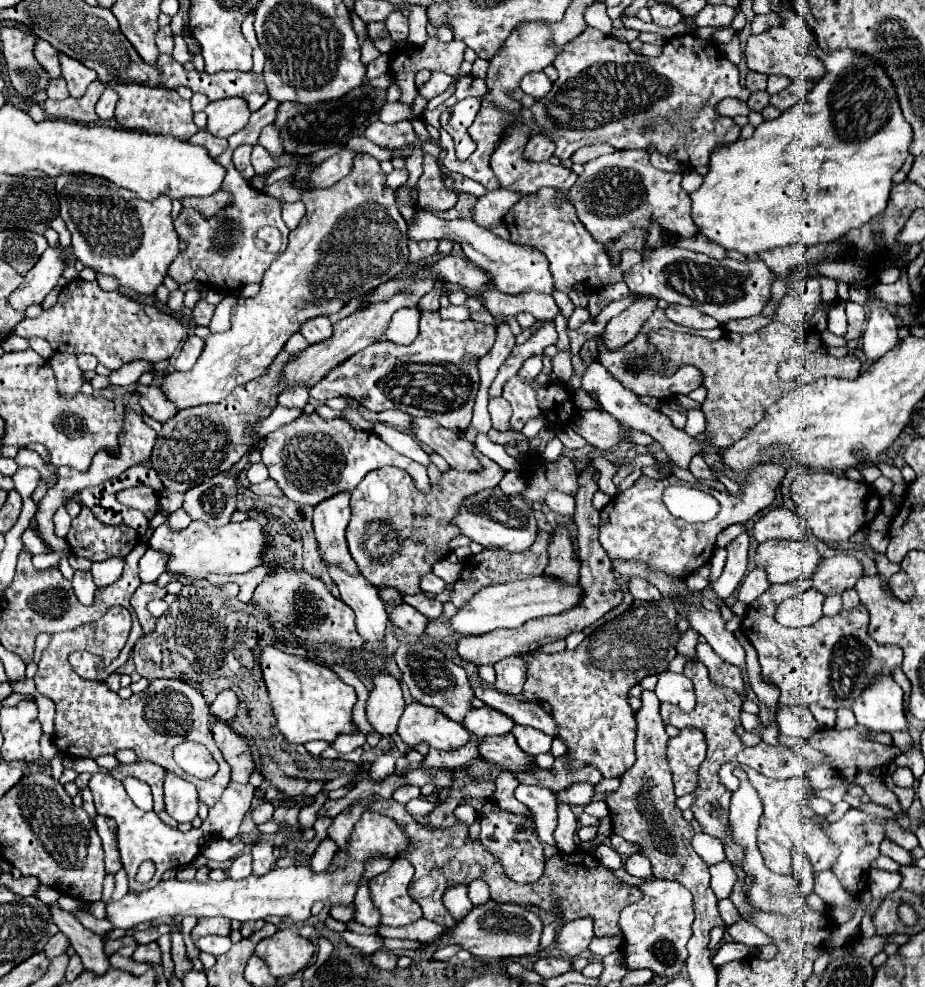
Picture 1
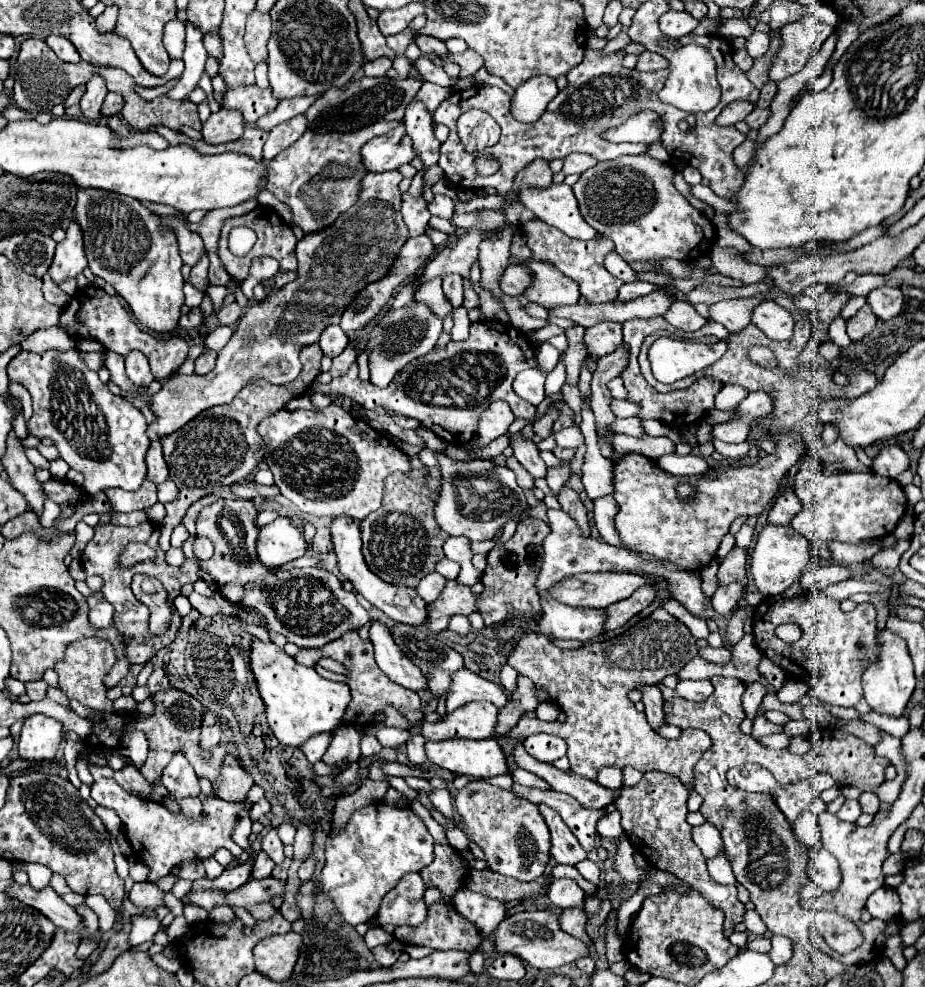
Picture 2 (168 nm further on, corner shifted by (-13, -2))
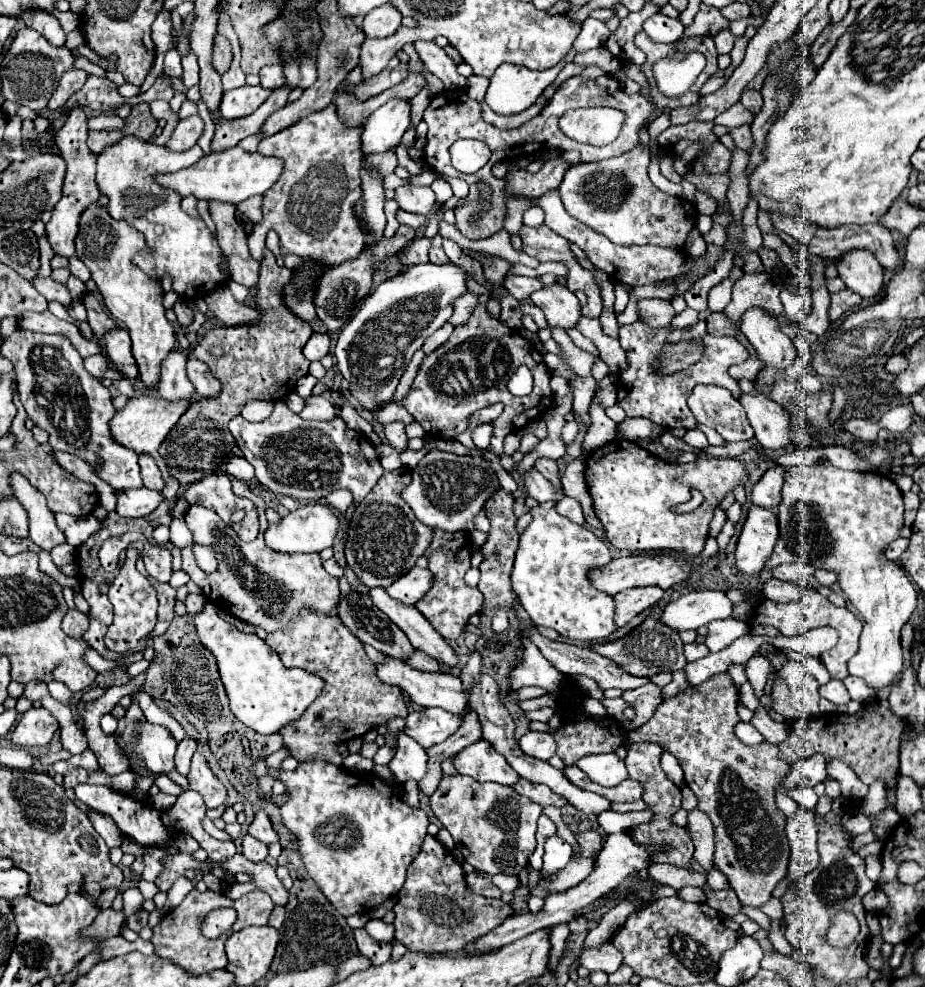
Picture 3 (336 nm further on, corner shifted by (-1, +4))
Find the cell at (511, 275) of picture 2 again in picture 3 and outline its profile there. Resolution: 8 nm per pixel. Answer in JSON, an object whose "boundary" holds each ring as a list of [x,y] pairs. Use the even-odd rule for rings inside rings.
{"boundary":[[[509,274],[503,280],[503,286],[511,292],[511,296],[515,296],[517,300],[527,300],[535,290],[539,290],[543,284],[539,278],[527,278],[527,276],[515,276]]]}

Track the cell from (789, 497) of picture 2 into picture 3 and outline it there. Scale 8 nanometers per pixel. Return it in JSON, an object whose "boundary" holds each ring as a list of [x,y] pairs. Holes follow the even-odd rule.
{"boundary":[[[773,466],[769,468],[763,478],[755,484],[753,488],[753,504],[767,508],[767,510],[775,510],[781,504],[781,488],[783,488],[783,472],[785,468],[781,466]]]}

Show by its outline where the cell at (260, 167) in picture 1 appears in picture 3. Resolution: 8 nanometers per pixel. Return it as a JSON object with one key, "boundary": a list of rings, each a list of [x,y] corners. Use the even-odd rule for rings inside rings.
{"boundary":[[[329,104],[325,110],[313,112],[305,116],[301,122],[261,140],[259,152],[263,156],[277,156],[285,162],[281,178],[277,184],[269,188],[269,192],[263,196],[263,222],[255,224],[253,232],[247,238],[249,252],[259,262],[265,250],[265,234],[273,228],[277,230],[281,238],[281,250],[293,252],[299,258],[313,258],[317,262],[325,262],[327,266],[337,266],[345,260],[353,260],[359,256],[359,252],[365,248],[365,236],[357,226],[357,218],[353,214],[355,202],[361,198],[361,162],[363,152],[359,148],[361,142],[361,130],[363,126],[347,126],[333,104]]]}

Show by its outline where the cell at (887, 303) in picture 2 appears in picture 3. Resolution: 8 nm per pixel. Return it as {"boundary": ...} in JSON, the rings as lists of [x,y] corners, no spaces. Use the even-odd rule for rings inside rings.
{"boundary":[[[853,250],[839,258],[837,264],[839,278],[845,286],[857,292],[861,298],[877,300],[883,292],[883,268],[877,264],[873,254],[863,250]]]}

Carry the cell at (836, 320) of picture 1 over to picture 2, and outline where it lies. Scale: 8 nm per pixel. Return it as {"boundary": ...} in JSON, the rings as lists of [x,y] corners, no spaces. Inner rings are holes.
{"boundary":[[[851,296],[851,300],[847,300],[847,304],[841,308],[841,316],[847,320],[847,318],[851,318],[863,304],[865,304],[867,300],[865,300],[865,296]]]}

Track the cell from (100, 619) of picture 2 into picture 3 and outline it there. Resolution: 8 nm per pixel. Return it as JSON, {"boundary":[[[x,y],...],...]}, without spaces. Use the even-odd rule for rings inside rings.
{"boundary":[[[71,608],[71,610],[65,614],[63,624],[61,624],[63,632],[69,634],[69,636],[73,636],[73,638],[81,638],[81,636],[85,634],[87,626],[89,626],[89,616],[87,616],[85,612],[77,610],[77,608]]]}

